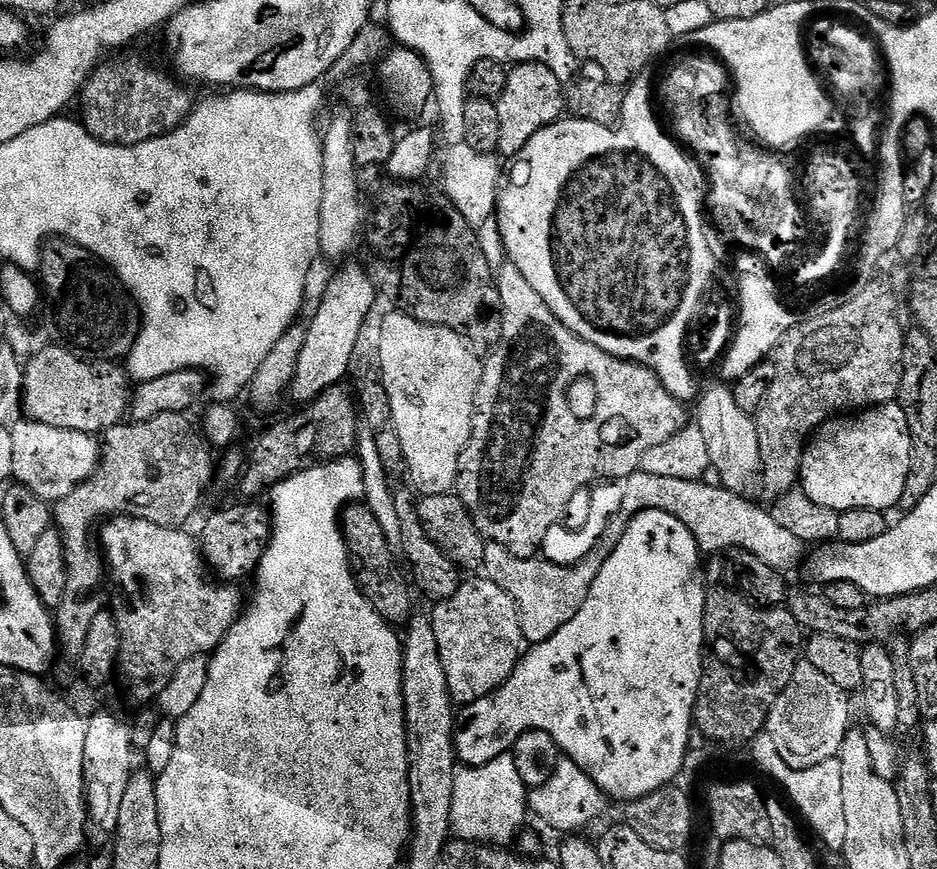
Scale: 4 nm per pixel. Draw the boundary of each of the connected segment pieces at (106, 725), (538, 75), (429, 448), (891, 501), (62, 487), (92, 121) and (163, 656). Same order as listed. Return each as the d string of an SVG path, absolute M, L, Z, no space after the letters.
M100 712L87 721L86 754L84 755L84 806L87 809L87 827L111 837L116 831L118 809L122 793L134 771L131 730L127 719L119 720L112 712Z
M526 61L515 65L506 78L506 88L495 101L498 110L498 152L501 157L514 158L542 130L555 124L566 112L565 85L544 64Z
M403 310L395 311L378 324L378 331L382 334L378 363L378 376L380 372L384 379L382 392L390 398L392 425L396 428L398 442L402 442L406 472L412 475L417 493L420 496L446 494L456 487L460 455L470 442L474 398L478 394L484 366L481 357L476 357L477 349L454 330L437 324L424 324Z
M896 402L890 404L878 404L874 408L866 408L855 414L844 414L839 418L827 420L812 433L809 441L804 446L804 457L800 460L799 487L810 498L810 502L818 502L818 506L830 506L830 510L842 513L855 508L878 508L889 510L896 508L902 498L902 490L906 490L906 474L910 474L910 462L912 461L912 439L910 438L910 426L906 422L906 414Z
M20 418L11 425L14 438L14 470L12 480L38 494L38 498L55 502L66 498L91 476L98 463L98 440L95 435L78 430L58 430Z
M140 56L111 60L101 63L78 93L79 123L95 140L102 144L141 144L174 131L187 120L194 99L171 71L163 72Z
M114 516L103 521L102 527L98 532L98 544L104 547L102 551L103 559L106 561L106 572L110 577L110 584L116 587L116 597L111 597L110 611L118 622L118 634L120 635L120 659L118 663L119 679L124 679L124 688L128 691L128 696L132 700L141 700L139 703L144 706L151 705L153 701L160 697L162 690L166 690L166 682L186 662L186 658L195 656L208 656L216 651L216 648L224 641L224 636L234 626L234 622L240 617L242 611L242 600L240 604L239 587L233 586L228 582L217 582L210 575L209 569L204 563L204 557L200 554L199 543L187 536L184 528L173 528L167 524L155 524L149 520L143 520L137 516Z

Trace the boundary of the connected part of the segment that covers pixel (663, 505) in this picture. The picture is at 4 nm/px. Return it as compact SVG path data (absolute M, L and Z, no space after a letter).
M637 470L633 476L623 481L621 508L605 526L593 549L576 564L558 565L543 558L521 558L510 554L502 546L488 542L484 545L483 575L502 586L506 594L510 594L520 615L525 641L534 645L546 642L546 638L562 630L562 626L566 626L566 622L570 622L570 618L574 618L574 614L582 610L582 602L586 602L586 594L590 594L594 578L598 578L606 558L610 558L610 554L618 546L626 526L637 514L649 512L651 508L674 514L674 518L681 520L690 534L694 534L701 553L724 554L730 548L750 550L750 554L758 554L758 558L762 558L766 566L774 566L774 570L785 574L791 574L795 568L797 571L803 565L806 557L804 540L797 538L791 530L785 530L780 523L774 522L767 507L759 508L747 500L747 495L708 483L662 478L662 474L646 474Z

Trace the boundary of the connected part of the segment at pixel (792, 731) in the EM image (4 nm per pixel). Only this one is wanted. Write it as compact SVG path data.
M807 662L800 663L786 686L775 697L772 709L768 712L766 730L775 743L775 749L782 756L782 761L794 770L817 766L827 759L840 755L840 747L850 731L848 724L849 693L843 692L826 674L814 670Z

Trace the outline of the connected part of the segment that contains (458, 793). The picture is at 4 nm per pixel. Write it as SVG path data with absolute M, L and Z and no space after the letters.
M511 753L499 755L498 758L491 759L482 766L459 767L454 778L450 834L455 839L468 843L483 843L492 846L509 845L507 843L519 835L525 818L528 818L527 793L528 789L519 777L518 766L515 765Z

